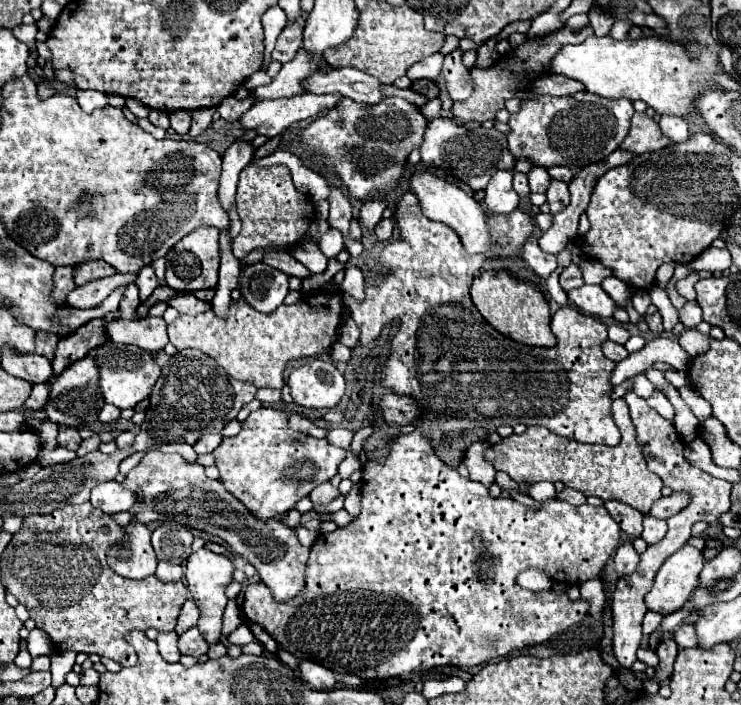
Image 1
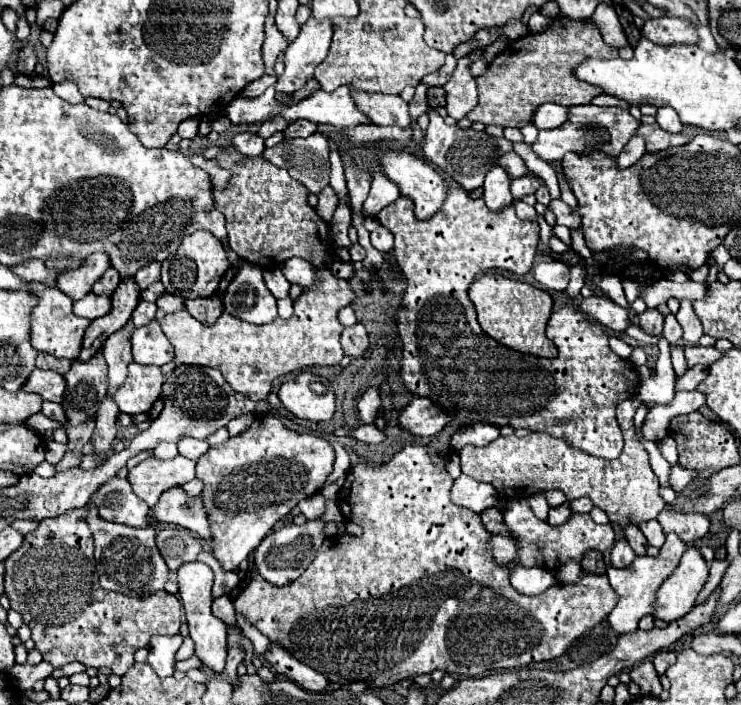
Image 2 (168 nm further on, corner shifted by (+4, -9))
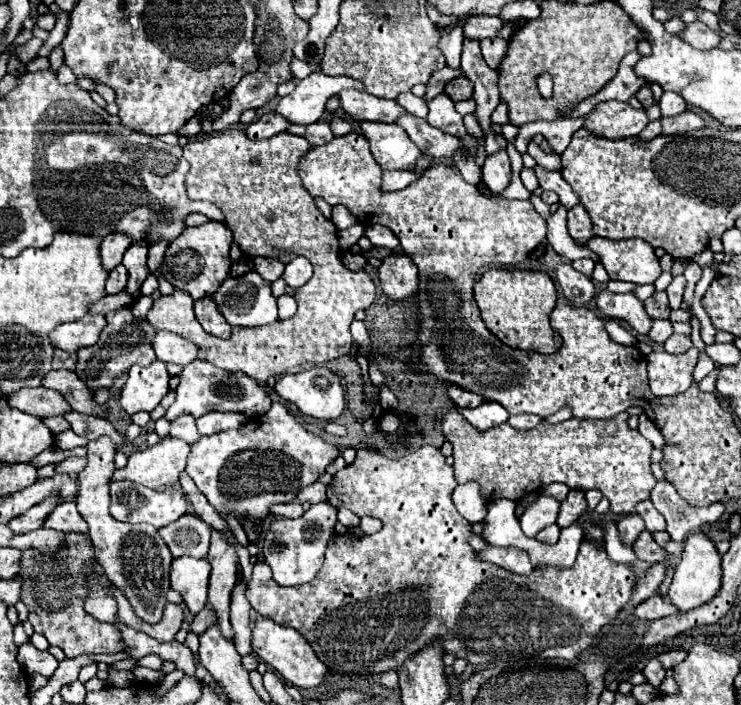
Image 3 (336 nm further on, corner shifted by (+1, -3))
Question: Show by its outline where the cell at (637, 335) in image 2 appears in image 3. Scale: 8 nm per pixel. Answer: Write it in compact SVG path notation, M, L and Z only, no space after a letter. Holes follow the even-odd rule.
M653 320L653 326L651 326L651 330L649 330L647 336L653 342L665 342L671 334L673 334L671 320Z

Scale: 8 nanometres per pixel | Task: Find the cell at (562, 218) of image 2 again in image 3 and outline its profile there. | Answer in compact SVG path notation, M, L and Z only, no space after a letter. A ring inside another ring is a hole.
M583 206L579 208L571 208L569 210L569 234L571 238L579 244L579 246L585 246L595 234L593 234L593 224L591 224L591 218L587 214L587 210Z

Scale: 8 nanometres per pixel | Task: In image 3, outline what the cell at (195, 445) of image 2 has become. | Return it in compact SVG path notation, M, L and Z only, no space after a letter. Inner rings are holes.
M181 414L179 418L175 418L171 422L171 436L181 438L181 440L185 440L189 444L193 444L195 440L201 438L201 434L195 428L195 418L191 414Z

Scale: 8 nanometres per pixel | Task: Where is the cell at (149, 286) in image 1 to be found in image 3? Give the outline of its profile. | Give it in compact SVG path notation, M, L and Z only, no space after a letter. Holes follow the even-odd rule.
M155 240L151 246L149 246L149 258L147 258L147 264L149 264L149 270L155 272L159 268L159 264L163 262L163 254L167 250L169 242L167 240Z

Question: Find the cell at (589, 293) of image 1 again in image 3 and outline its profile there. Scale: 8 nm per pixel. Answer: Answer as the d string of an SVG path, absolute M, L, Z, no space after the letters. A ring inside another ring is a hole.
M603 290L597 296L597 308L609 318L627 322L639 334L647 334L651 330L653 320L645 312L643 302L633 292L629 292L629 294L613 294L609 290Z

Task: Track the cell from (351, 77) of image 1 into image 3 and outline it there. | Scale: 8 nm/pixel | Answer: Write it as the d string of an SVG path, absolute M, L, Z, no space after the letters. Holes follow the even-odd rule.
M405 114L405 116L399 118L397 124L401 128L405 128L409 138L427 156L449 160L449 158L455 156L455 152L463 152L463 144L457 136L445 134L445 132L429 126L427 120L423 120L423 118L417 118L413 114Z

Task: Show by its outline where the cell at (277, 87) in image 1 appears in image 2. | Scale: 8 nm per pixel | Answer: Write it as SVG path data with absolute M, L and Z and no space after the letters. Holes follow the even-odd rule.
M312 22L302 26L300 36L286 48L284 64L286 70L276 82L276 92L294 94L308 80L314 78L314 68L326 58L332 40L332 26L328 22Z

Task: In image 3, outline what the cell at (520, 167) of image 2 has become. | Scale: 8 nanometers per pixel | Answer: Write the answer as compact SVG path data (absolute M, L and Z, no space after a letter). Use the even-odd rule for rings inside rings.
M471 38L463 40L461 70L475 84L475 92L473 92L473 100L477 102L475 116L477 116L479 126L481 126L483 136L485 136L487 154L493 154L495 150L499 152L501 148L505 148L505 138L499 136L499 134L495 134L493 128L491 128L491 124L493 124L491 122L491 112L501 102L499 88L497 88L499 74L485 64L477 40L471 40Z

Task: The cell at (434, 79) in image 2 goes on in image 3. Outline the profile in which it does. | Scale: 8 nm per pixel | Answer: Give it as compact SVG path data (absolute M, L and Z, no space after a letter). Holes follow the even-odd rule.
M455 24L451 28L441 30L439 28L439 50L443 52L447 66L459 68L459 56L461 56L461 42L463 42L463 24Z

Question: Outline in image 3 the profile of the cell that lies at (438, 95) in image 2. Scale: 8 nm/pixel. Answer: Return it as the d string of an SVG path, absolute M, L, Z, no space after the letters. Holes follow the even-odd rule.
M459 76L455 80L451 80L445 88L445 94L453 100L453 102L459 102L459 100L469 100L473 96L471 92L471 80L467 80L465 76Z

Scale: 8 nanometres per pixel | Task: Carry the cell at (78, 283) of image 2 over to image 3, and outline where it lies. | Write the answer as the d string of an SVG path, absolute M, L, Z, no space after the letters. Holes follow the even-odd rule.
M111 232L111 234L107 234L103 238L103 242L101 242L103 268L107 272L113 270L121 262L121 258L123 258L123 254L125 254L125 250L129 246L131 246L131 238L127 234L123 234L123 232Z

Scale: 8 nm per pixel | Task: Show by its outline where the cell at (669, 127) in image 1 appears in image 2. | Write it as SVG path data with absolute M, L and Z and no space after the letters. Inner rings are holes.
M668 106L658 108L656 122L658 122L658 126L660 126L662 130L666 130L666 132L670 132L670 134L680 134L680 132L682 132L682 122L680 122L678 114L676 114L672 108L668 108Z

